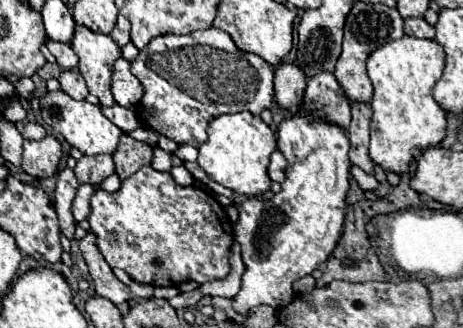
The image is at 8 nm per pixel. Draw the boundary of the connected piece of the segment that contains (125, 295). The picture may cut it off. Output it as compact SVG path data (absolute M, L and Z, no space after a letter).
M88 231L88 235L78 243L80 245L80 251L88 263L88 269L90 269L90 275L94 279L94 285L96 285L96 295L100 297L106 297L108 301L112 301L114 305L120 305L120 303L134 299L134 296L130 288L124 283L120 283L112 269L108 267L108 263L104 261L104 257L100 255L98 247L96 247L96 237L92 231Z

